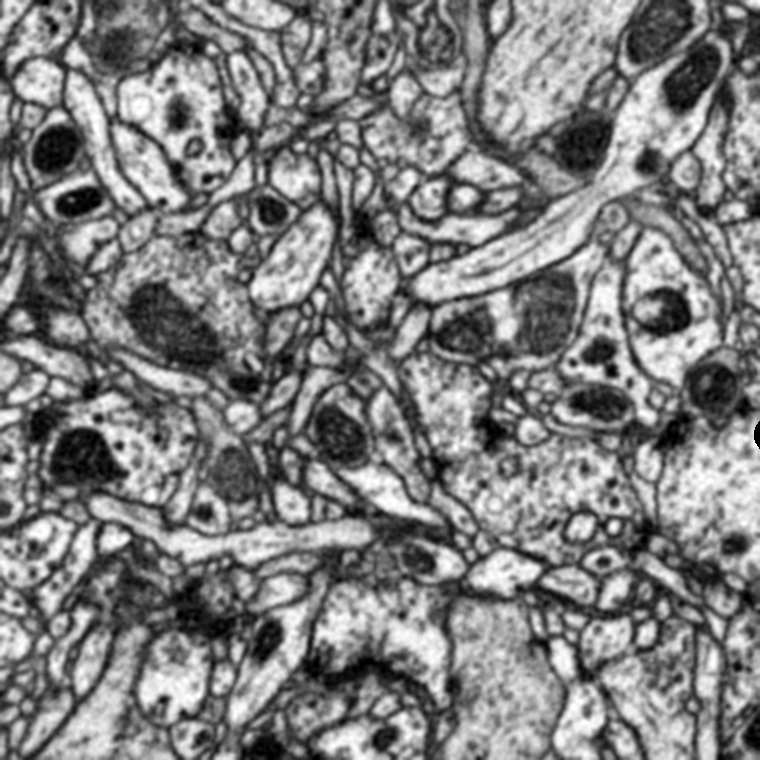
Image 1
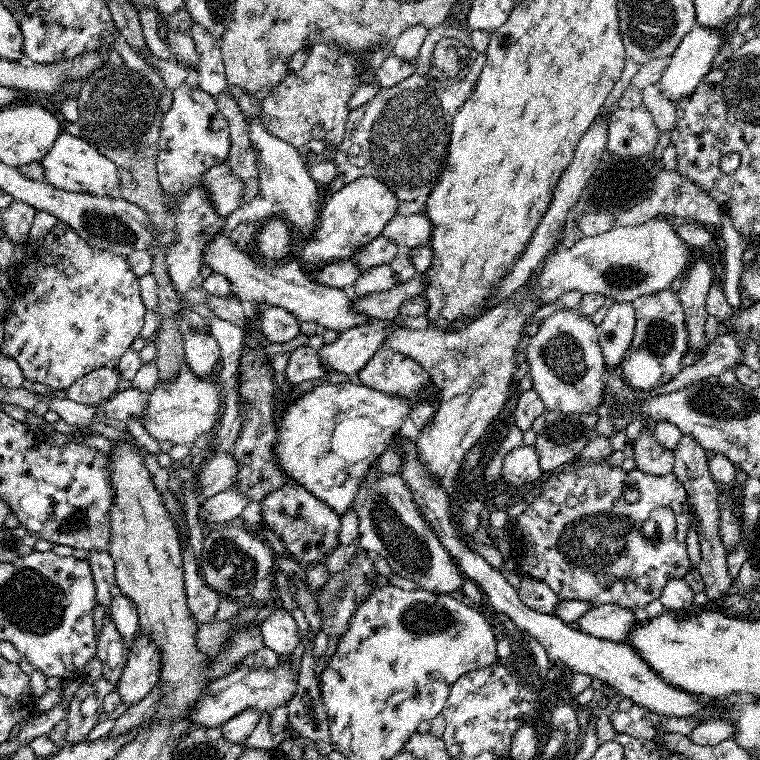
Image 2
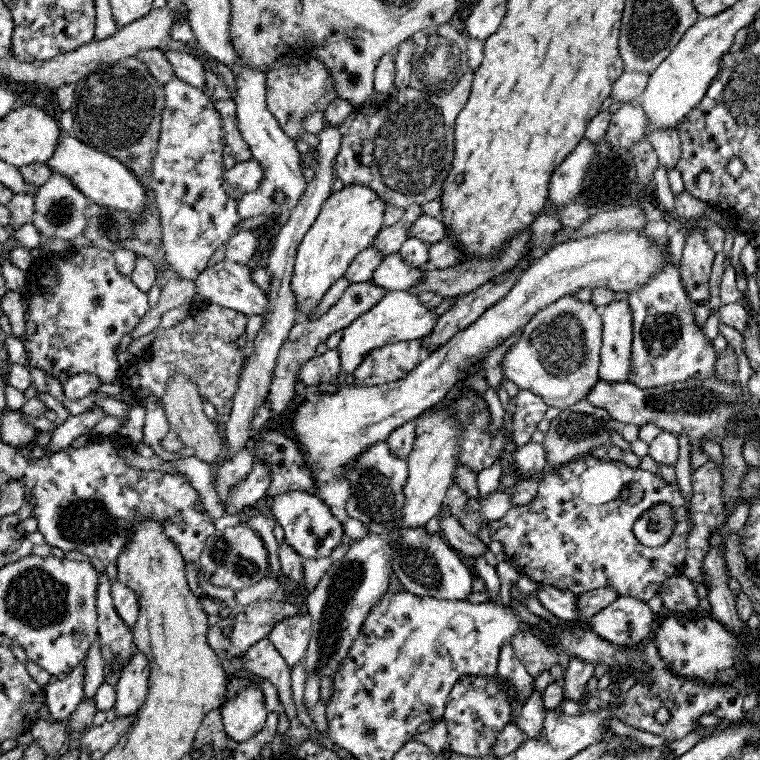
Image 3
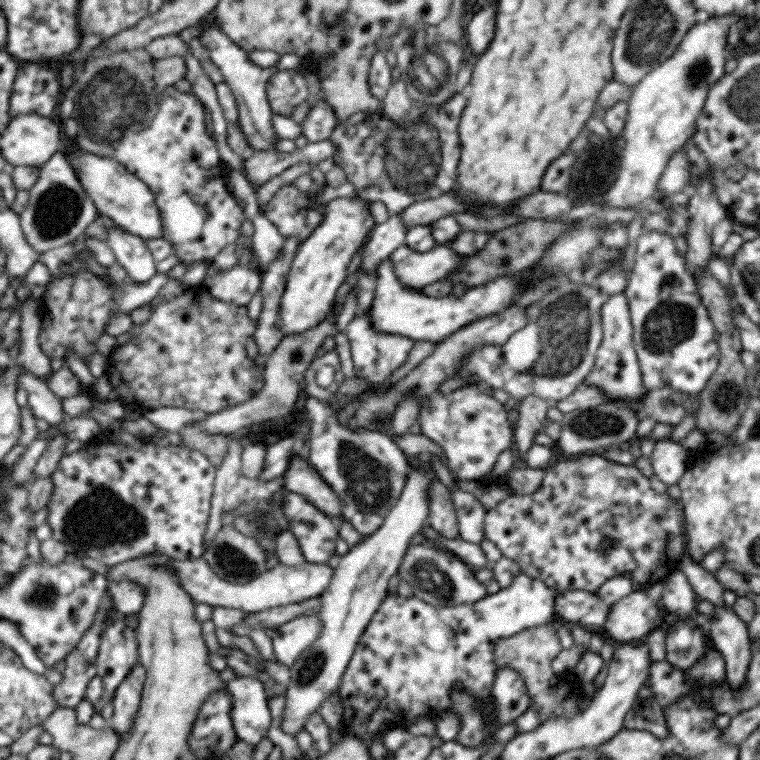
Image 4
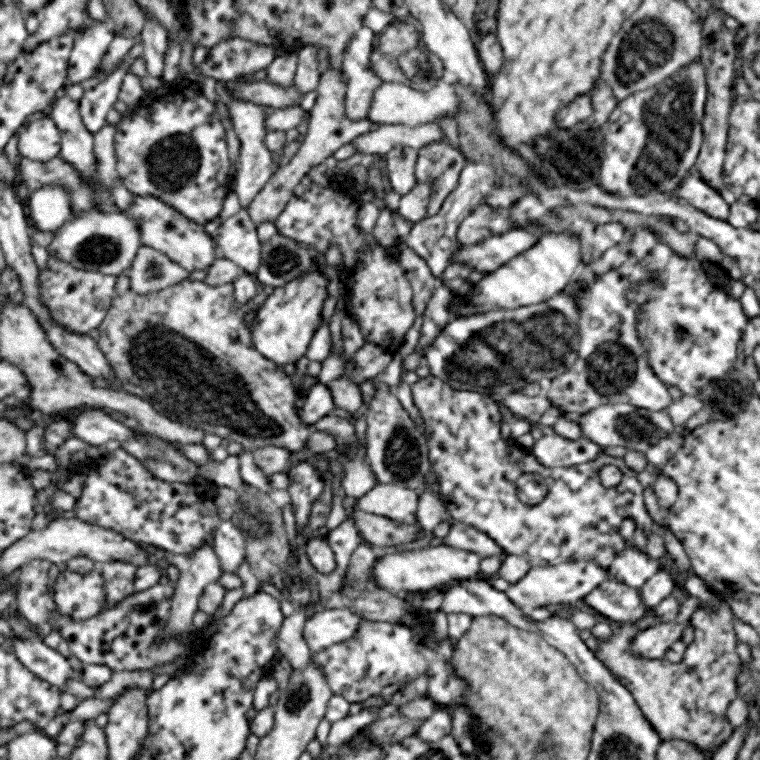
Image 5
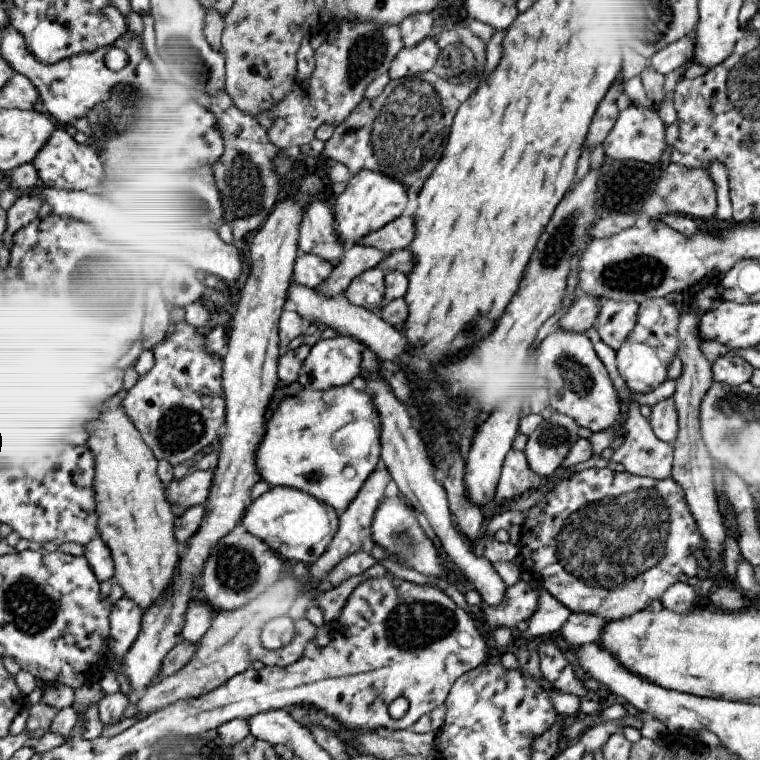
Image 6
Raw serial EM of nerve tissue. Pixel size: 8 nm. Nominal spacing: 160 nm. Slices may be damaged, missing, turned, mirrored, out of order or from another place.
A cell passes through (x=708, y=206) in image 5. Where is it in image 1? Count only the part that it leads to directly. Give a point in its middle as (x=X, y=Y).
(x=684, y=173)

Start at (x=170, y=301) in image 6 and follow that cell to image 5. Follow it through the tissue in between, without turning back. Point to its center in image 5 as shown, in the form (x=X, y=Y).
(x=172, y=148)

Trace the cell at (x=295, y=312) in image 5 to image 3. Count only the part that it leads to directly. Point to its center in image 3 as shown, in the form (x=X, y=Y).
(x=349, y=221)

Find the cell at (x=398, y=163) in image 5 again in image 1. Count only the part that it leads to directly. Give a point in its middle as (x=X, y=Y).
(x=403, y=91)

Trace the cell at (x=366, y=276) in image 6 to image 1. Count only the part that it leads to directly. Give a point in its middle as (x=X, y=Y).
(x=475, y=229)

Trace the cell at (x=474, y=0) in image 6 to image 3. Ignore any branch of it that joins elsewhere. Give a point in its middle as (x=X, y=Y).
(x=486, y=17)

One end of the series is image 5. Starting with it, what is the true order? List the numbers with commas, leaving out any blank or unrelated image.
5, 1, 4, 3, 2, 6

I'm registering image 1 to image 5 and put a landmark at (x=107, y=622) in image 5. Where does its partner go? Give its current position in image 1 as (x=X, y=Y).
(x=78, y=567)

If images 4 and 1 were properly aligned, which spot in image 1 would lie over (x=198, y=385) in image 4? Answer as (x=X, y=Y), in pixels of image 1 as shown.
(x=186, y=337)

